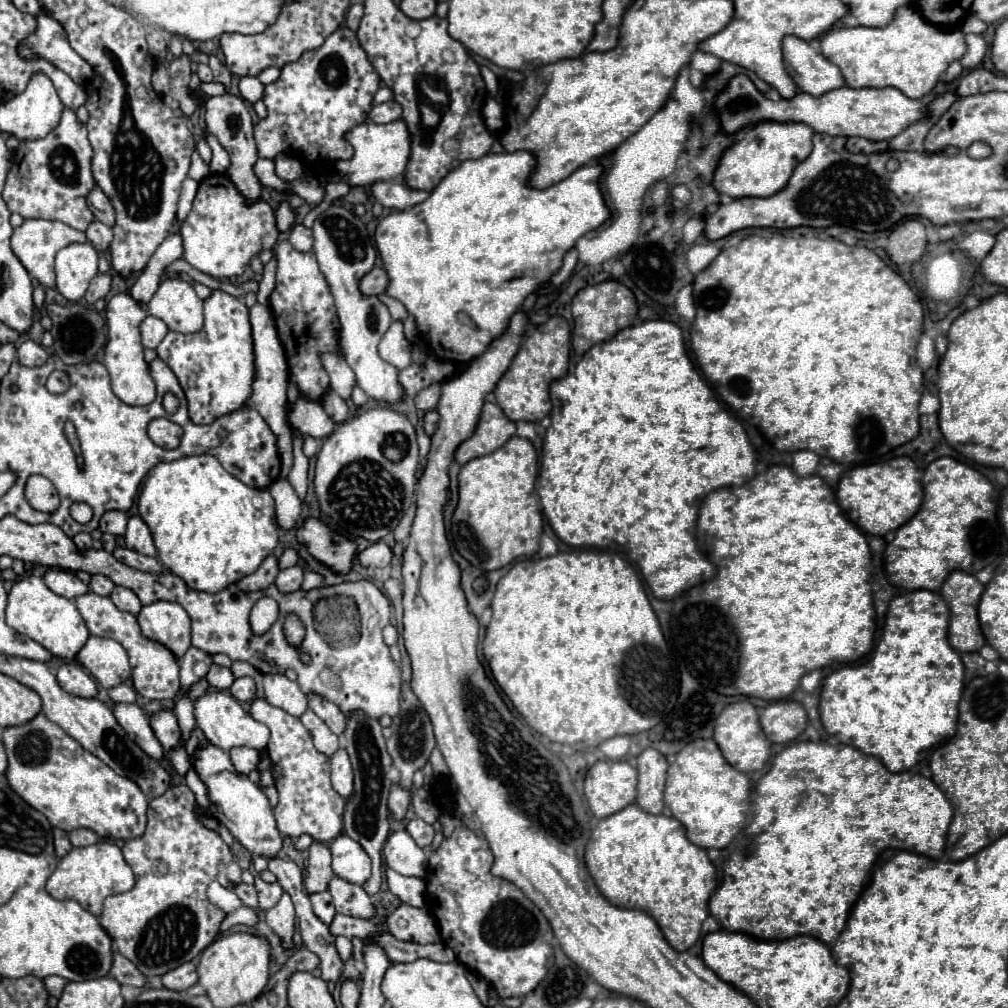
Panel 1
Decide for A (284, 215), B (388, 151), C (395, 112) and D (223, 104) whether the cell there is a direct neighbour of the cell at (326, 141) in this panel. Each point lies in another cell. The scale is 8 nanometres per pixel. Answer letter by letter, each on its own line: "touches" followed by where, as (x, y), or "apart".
A: apart
B: touches (349, 143)
C: touches (369, 111)
D: touches (255, 141)

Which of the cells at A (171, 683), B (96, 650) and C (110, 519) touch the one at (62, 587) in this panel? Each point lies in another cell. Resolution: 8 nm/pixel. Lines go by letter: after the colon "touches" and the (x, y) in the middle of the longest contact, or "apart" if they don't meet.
A: touches (80, 595)
B: apart
C: apart

